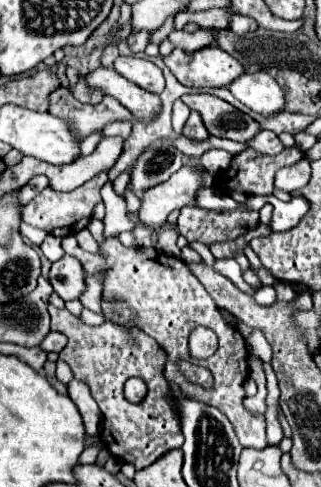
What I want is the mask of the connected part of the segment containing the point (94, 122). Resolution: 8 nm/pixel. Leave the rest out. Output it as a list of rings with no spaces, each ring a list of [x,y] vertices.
[[[66,88],[52,92],[48,112],[52,116],[70,120],[70,124],[74,124],[74,132],[78,132],[78,140],[86,138],[90,132],[102,130],[110,120],[134,122],[134,116],[130,116],[130,112],[126,112],[126,108],[122,108],[122,104],[118,104],[118,100],[112,96],[104,96],[98,106],[90,106],[78,102]]]

